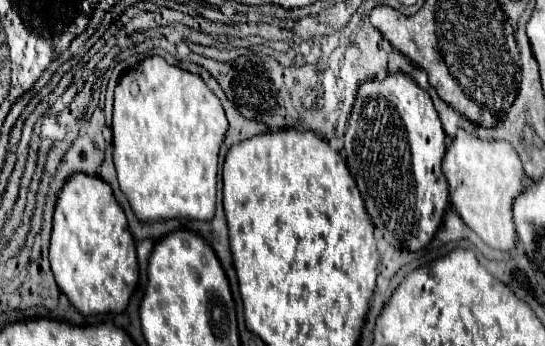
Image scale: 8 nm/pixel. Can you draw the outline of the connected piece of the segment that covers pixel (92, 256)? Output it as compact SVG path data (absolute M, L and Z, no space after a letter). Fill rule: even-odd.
M76 172L58 192L52 214L50 266L58 288L80 314L126 310L138 282L136 246L112 188L98 176Z

